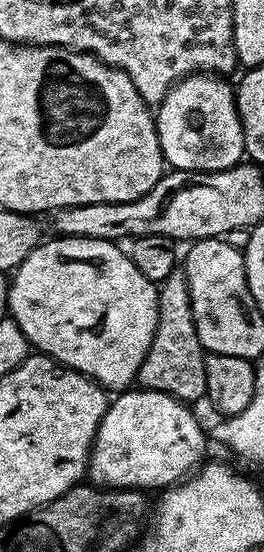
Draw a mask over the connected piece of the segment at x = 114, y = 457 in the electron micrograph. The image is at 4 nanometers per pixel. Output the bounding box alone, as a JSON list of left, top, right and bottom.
[88,387,208,491]

